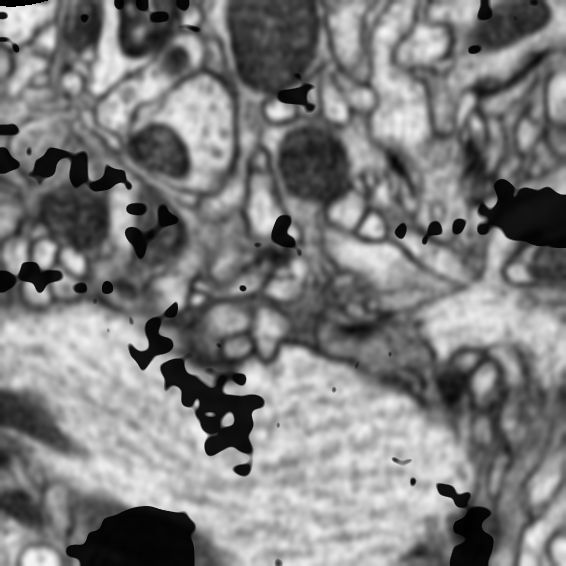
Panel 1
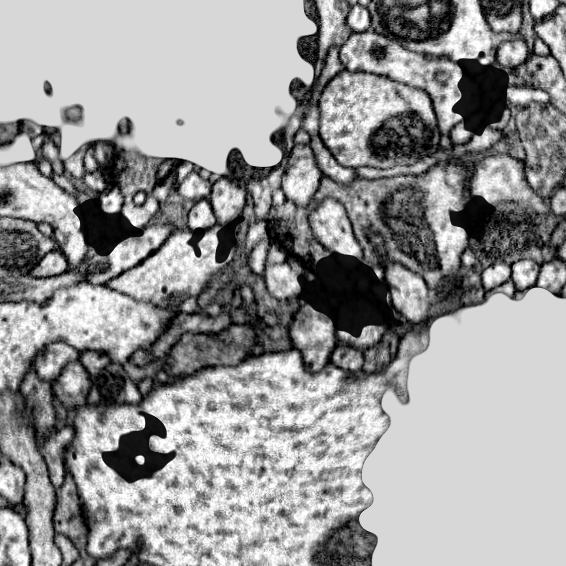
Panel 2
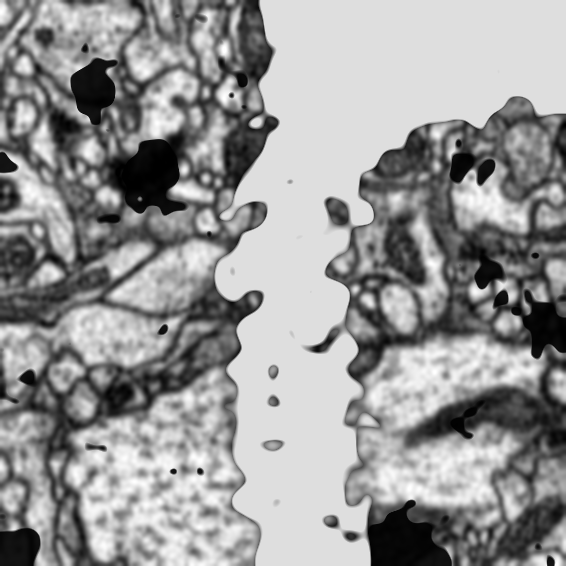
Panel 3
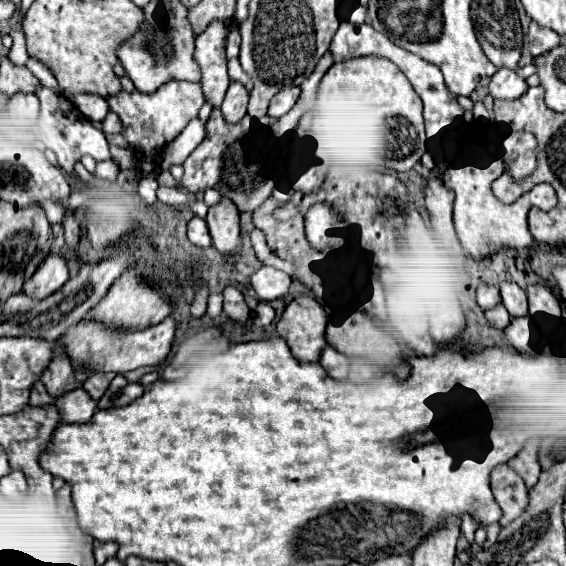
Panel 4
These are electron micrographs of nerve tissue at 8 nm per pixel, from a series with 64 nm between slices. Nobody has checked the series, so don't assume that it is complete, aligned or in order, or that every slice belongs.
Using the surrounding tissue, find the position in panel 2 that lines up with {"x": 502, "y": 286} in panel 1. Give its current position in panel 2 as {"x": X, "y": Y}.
{"x": 69, "y": 281}

